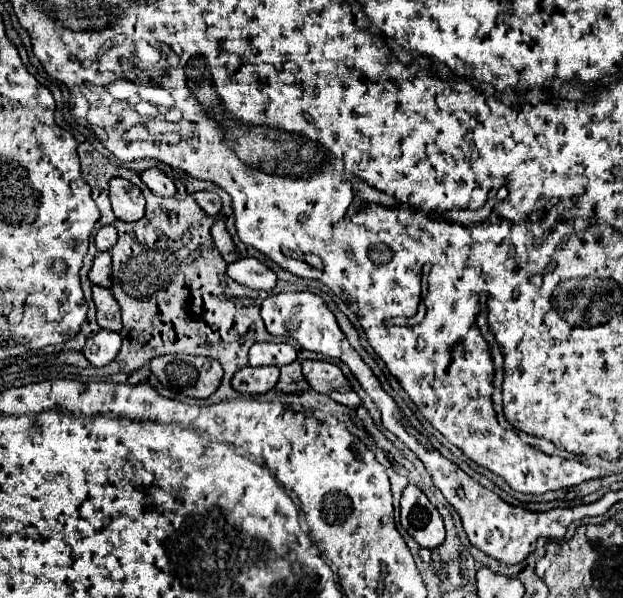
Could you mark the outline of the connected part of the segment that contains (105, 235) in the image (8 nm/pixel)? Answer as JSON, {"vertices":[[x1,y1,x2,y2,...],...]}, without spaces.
{"vertices":[[103,226,97,236,95,236,95,246,97,250,111,250,117,242,117,230,115,226]]}

